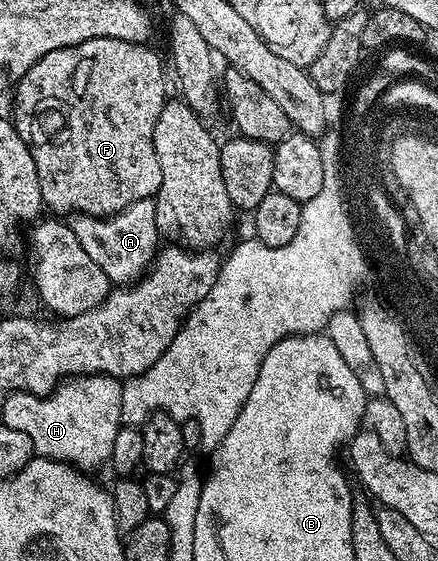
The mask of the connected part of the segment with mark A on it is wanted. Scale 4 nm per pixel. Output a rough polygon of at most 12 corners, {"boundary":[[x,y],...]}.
{"boundary":[[150,197],[69,224],[112,286],[146,274],[160,248]]}

